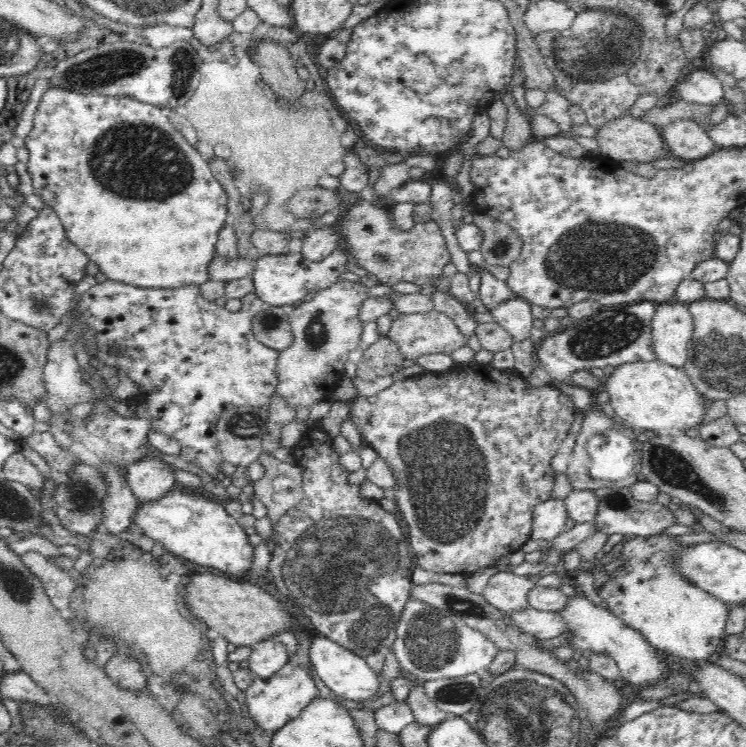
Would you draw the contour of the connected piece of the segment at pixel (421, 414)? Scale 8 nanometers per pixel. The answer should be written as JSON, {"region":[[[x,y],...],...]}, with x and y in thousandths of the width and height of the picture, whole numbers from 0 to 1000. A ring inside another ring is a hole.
{"region":[[[639,485],[629,489],[617,486],[599,497],[571,498],[555,506],[532,509],[523,518],[507,525],[504,530],[496,530],[496,533],[477,530],[468,537],[466,545],[466,558],[480,572],[483,584],[488,585],[493,597],[499,598],[527,631],[531,643],[527,651],[528,669],[534,673],[534,685],[536,685],[536,691],[531,691],[531,695],[547,720],[556,755],[568,763],[595,768],[630,768],[645,760],[662,759],[673,744],[697,736],[710,723],[716,679],[732,672],[743,653],[745,633],[741,629],[740,613],[751,602],[751,594],[767,573],[775,553],[769,537],[747,518],[740,515],[713,518],[708,507],[697,505],[692,495],[673,497],[658,487],[647,489]]]}

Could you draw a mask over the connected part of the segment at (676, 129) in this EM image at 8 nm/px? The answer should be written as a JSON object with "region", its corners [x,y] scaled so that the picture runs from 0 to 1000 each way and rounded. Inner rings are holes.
{"region":[[[912,159],[886,171],[891,195],[898,209],[929,217],[957,203],[962,194],[946,173],[925,159]]]}

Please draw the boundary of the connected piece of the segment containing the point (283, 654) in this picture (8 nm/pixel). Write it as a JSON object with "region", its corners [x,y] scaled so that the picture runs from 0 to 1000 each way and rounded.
{"region":[[[359,854],[336,866],[334,894],[343,906],[363,908],[387,886],[383,865],[373,855]]]}

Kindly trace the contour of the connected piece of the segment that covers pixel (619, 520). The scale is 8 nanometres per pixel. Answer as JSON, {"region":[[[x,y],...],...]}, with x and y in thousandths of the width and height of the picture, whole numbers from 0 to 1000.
{"region":[[[818,651],[815,653],[796,653],[794,657],[802,665],[802,688],[795,696],[796,703],[814,716],[835,715],[840,720],[871,719],[883,716],[893,707],[906,701],[906,691],[895,681],[895,677],[885,675],[879,669],[861,672],[847,665],[842,652]]]}

